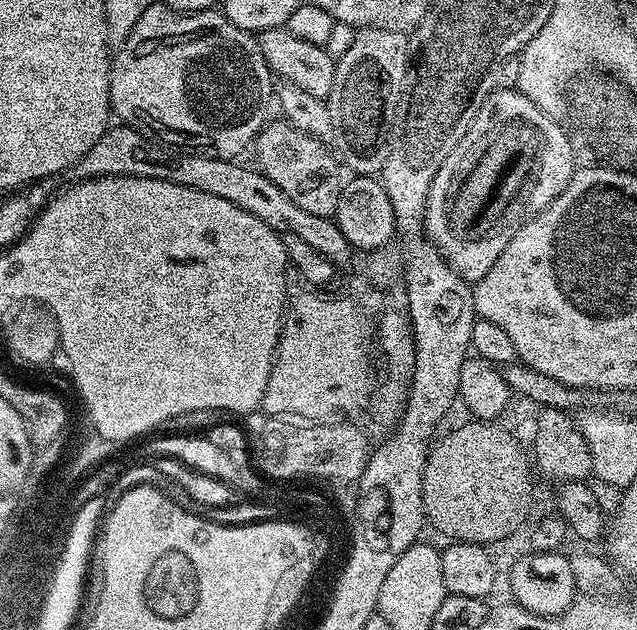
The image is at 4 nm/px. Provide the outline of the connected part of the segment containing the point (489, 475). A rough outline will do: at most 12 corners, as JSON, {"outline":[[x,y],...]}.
{"outline":[[501,423],[431,447],[422,506],[447,541],[494,546],[530,512],[527,449]]}

